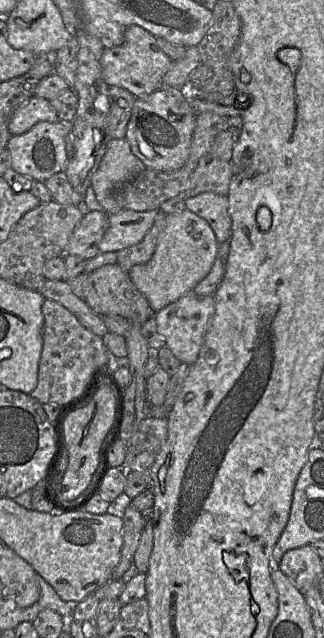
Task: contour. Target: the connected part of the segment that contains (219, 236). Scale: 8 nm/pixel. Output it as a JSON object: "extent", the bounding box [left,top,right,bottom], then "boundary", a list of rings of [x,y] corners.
{"extent":[185,192,232,244],"boundary":[[[204,192],[185,200],[186,209],[205,219],[213,229],[218,244],[230,240],[232,221],[228,196]]]}

